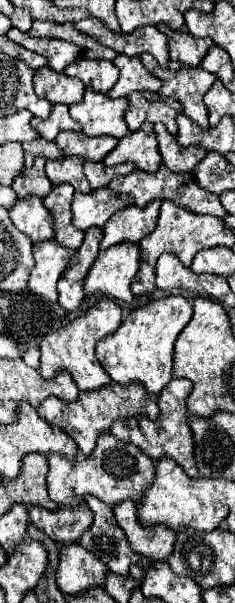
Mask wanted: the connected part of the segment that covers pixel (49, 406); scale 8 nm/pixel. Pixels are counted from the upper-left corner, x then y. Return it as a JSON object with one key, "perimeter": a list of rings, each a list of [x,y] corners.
{"perimeter":[[[114,381],[96,391],[80,391],[76,401],[64,401],[64,399],[58,399],[52,395],[52,397],[40,401],[40,405],[38,405],[38,415],[42,415],[48,423],[52,423],[52,425],[60,427],[64,433],[68,433],[84,455],[90,455],[98,433],[108,431],[108,427],[114,419],[132,417],[132,415],[148,415],[154,421],[158,417],[158,413],[160,411],[158,411],[154,397],[150,397],[148,391],[142,389],[142,385],[138,385],[138,383],[120,385]]]}

